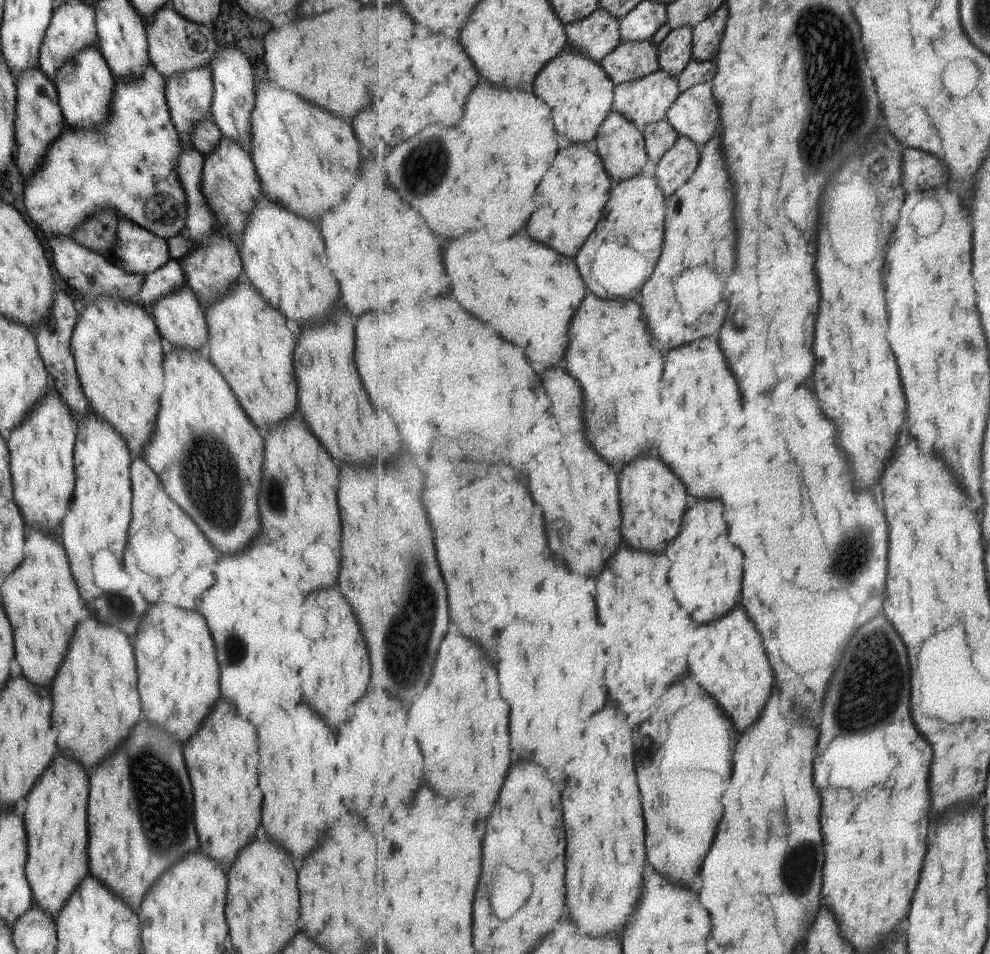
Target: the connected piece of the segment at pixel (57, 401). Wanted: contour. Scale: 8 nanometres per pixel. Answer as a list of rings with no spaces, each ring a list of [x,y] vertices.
[[[53,386],[45,392],[45,396],[29,410],[23,422],[11,428],[7,438],[9,450],[9,470],[13,482],[13,498],[21,510],[23,522],[33,530],[41,530],[43,534],[55,532],[59,520],[67,514],[67,502],[73,492],[73,444],[75,443],[75,426],[71,424],[73,416],[69,416],[69,408]]]

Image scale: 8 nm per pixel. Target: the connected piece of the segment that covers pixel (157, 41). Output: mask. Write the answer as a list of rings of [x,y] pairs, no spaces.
[[[163,4],[151,16],[151,20],[145,22],[144,30],[148,60],[163,78],[171,76],[173,72],[185,72],[185,70],[192,70],[199,66],[208,66],[209,58],[217,50],[215,38],[209,28],[189,22],[187,18],[179,16],[169,4]]]

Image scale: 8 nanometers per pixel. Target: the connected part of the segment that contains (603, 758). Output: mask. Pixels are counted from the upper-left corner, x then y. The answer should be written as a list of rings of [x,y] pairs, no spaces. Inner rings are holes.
[[[609,702],[593,716],[583,738],[587,742],[583,762],[563,792],[565,828],[569,832],[567,904],[581,936],[619,934],[637,912],[647,864],[645,818],[633,762],[633,732],[617,706]]]

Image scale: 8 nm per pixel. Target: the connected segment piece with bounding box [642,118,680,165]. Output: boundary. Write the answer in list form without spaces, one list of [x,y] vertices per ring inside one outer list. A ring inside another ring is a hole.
[[[667,118],[661,120],[661,122],[653,122],[653,124],[645,126],[642,132],[645,136],[649,159],[655,165],[659,165],[663,156],[668,154],[669,150],[680,139],[680,133],[677,132]]]

